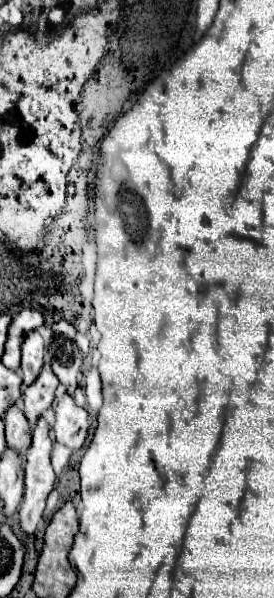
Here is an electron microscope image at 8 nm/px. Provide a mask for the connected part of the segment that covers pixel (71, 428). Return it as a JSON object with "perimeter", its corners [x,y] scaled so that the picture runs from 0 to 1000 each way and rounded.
{"perimeter":[[[230,661],[201,674],[201,737],[259,751],[288,751],[325,721],[325,694],[303,681],[274,677],[259,661]]]}

